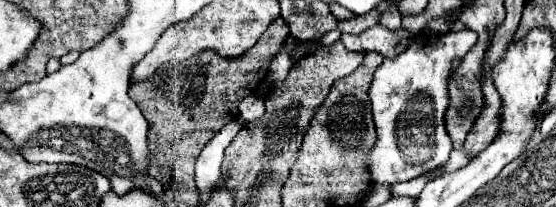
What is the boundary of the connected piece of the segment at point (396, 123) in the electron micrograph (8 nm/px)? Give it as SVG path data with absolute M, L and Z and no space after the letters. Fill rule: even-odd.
M471 30L447 32L447 34L439 35L435 41L433 45L425 42L425 46L423 41L421 44L419 41L414 41L415 46L409 46L409 50L405 50L405 54L399 54L393 60L385 58L385 62L375 72L369 96L371 96L371 106L373 106L377 142L367 158L367 172L371 174L373 184L407 182L407 180L413 180L435 168L441 168L449 160L451 142L449 142L449 136L445 134L445 122L443 122L445 106L449 106L447 80L451 74L451 62L459 60L475 46L477 34L473 34Z

